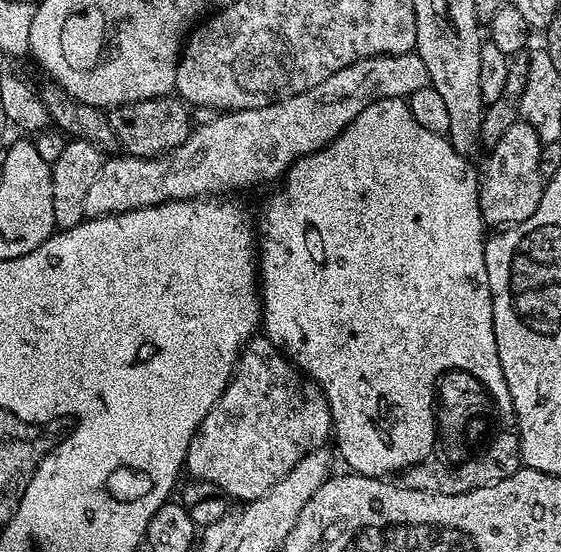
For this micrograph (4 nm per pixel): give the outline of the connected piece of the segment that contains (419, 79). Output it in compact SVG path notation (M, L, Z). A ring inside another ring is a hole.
M411 51L354 61L314 85L314 89L306 89L274 105L217 114L212 117L216 119L201 127L199 124L182 145L165 155L143 159L116 153L105 158L86 193L86 216L117 215L170 201L216 197L267 179L279 180L300 156L321 151L337 139L366 105L383 99L408 99L426 86L429 86L426 65L422 65L420 55Z

